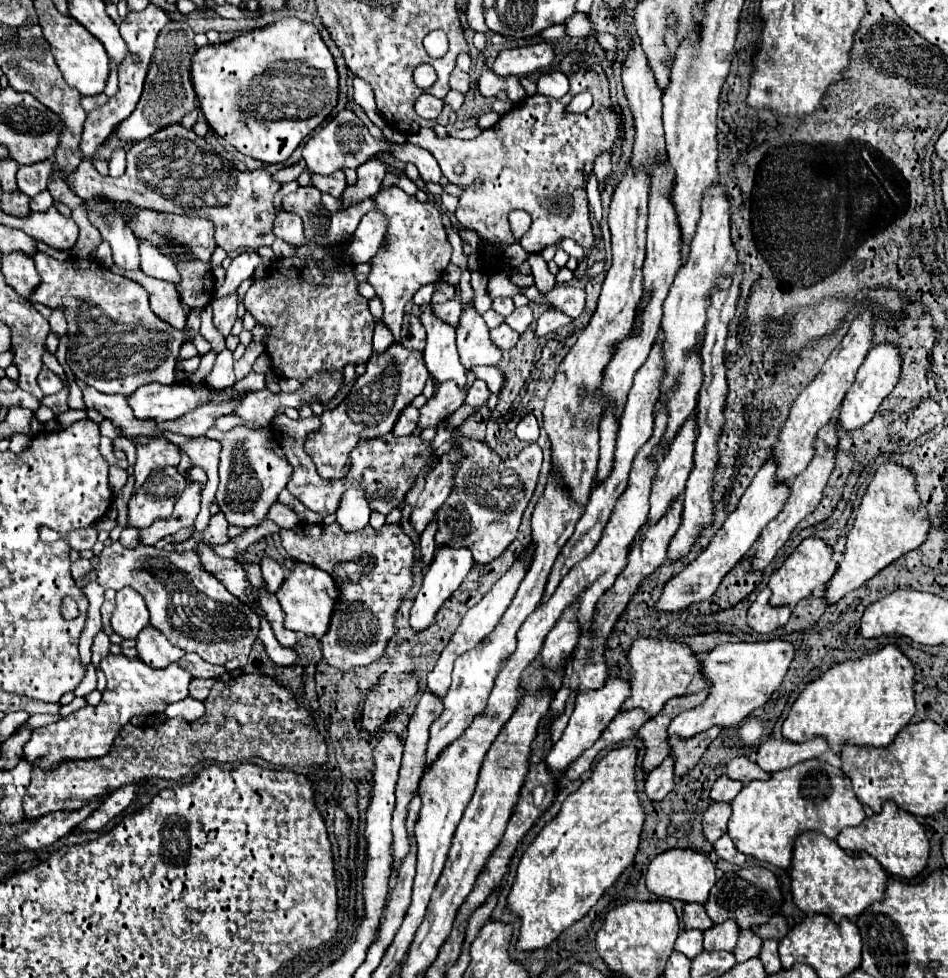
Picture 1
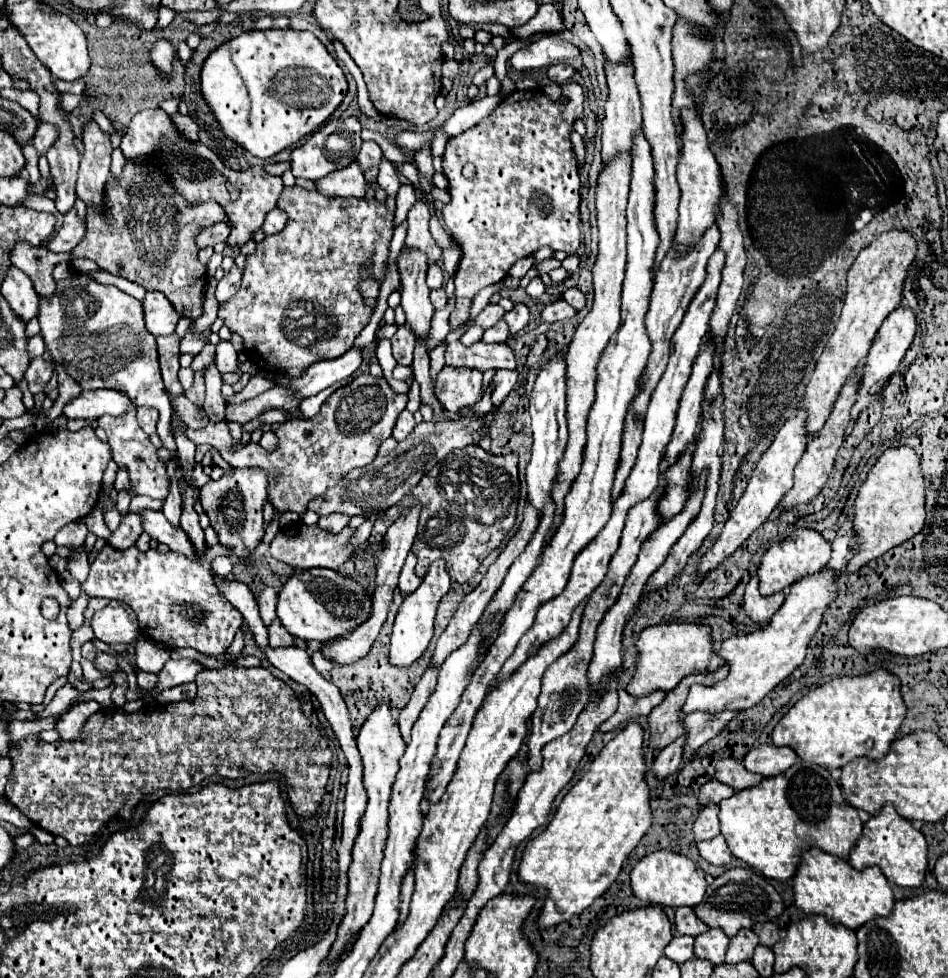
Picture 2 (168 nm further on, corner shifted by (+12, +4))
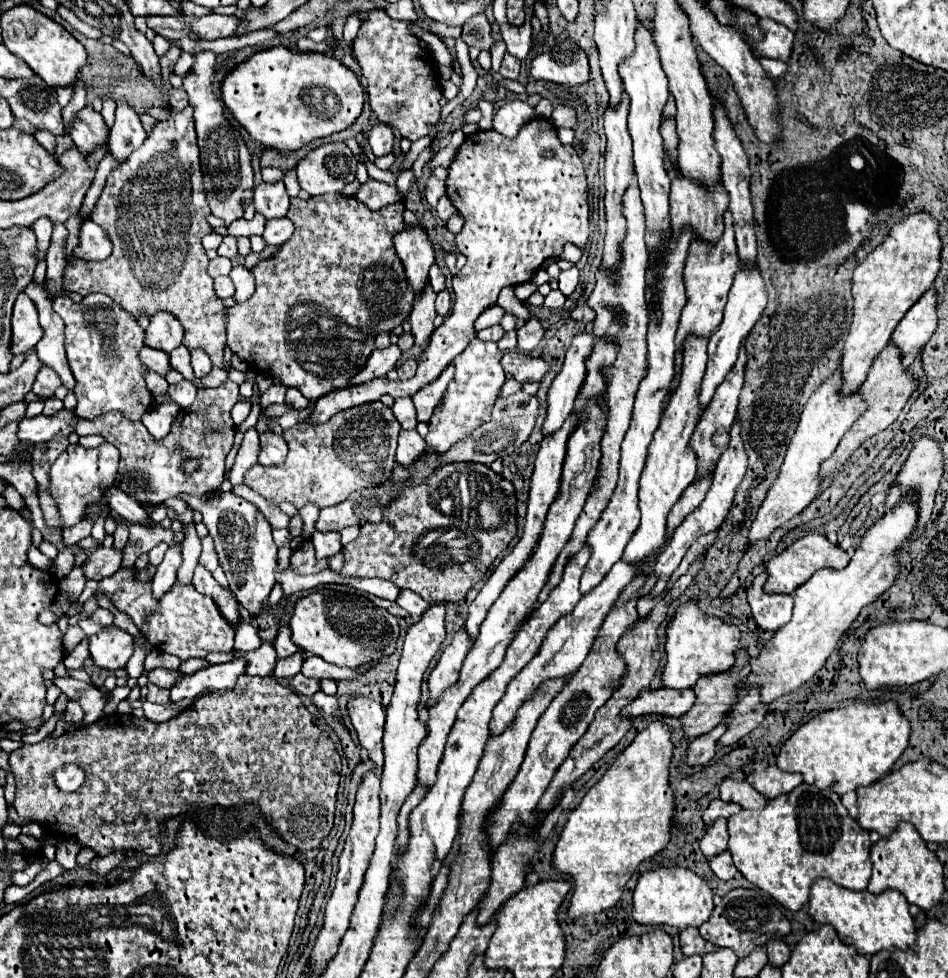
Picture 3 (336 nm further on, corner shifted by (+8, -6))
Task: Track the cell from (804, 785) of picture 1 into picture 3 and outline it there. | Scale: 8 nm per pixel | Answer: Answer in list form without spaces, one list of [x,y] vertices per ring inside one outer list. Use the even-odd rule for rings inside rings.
[[[800,784],[786,796],[778,796],[766,804],[762,810],[742,810],[728,820],[730,832],[730,854],[742,876],[756,888],[770,894],[778,904],[788,910],[800,910],[810,896],[810,886],[818,878],[828,878],[838,886],[848,890],[864,890],[870,880],[870,838],[856,820],[850,818],[848,810],[842,806],[840,796],[832,790],[820,790],[810,784]]]

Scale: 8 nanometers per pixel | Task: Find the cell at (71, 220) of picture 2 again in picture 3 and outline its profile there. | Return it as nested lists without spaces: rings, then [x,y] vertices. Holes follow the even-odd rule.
[[[92,220],[82,222],[80,226],[80,244],[76,248],[76,256],[82,260],[106,260],[112,252],[112,242],[104,228],[94,224]]]

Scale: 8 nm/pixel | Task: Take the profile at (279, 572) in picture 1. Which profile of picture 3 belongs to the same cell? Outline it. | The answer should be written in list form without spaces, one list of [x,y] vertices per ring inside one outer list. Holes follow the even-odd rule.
[[[286,622],[280,624],[280,628],[278,628],[278,636],[276,636],[276,640],[274,640],[274,646],[276,646],[278,656],[292,656],[296,650],[300,650],[300,648],[296,648],[296,644],[292,644],[290,628],[288,628]]]

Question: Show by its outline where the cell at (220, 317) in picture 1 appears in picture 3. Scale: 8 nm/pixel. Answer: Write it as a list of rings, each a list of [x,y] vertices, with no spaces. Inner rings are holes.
[[[234,266],[232,272],[230,272],[230,278],[232,278],[234,286],[236,286],[234,298],[238,302],[244,302],[244,300],[248,300],[254,294],[254,286],[256,284],[254,284],[254,276],[252,276],[250,268],[246,268],[246,266]]]

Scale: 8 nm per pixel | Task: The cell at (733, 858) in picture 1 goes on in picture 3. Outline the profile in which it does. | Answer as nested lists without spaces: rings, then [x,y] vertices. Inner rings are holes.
[[[722,852],[722,854],[714,856],[714,858],[710,860],[710,868],[712,868],[712,872],[714,872],[720,880],[732,880],[734,874],[738,872],[736,866],[734,866],[734,862],[732,862],[730,852]]]

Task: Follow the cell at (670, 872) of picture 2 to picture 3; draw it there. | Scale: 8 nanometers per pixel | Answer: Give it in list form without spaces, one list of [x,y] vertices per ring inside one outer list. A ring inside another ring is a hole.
[[[656,868],[650,872],[644,872],[638,878],[638,884],[634,888],[634,908],[632,918],[638,924],[648,926],[674,926],[678,930],[684,930],[688,926],[702,926],[710,914],[712,914],[714,902],[712,902],[712,890],[708,884],[696,876],[694,872],[686,868]]]

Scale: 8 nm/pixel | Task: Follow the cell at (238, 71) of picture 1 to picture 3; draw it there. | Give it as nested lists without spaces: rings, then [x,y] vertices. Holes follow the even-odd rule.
[[[276,46],[264,52],[256,52],[250,60],[234,68],[224,78],[222,100],[256,142],[276,148],[280,152],[292,152],[316,138],[326,138],[334,132],[342,132],[350,128],[356,122],[356,118],[362,114],[364,92],[356,74],[348,70],[334,56],[304,54],[304,52],[294,52],[282,46]]]

